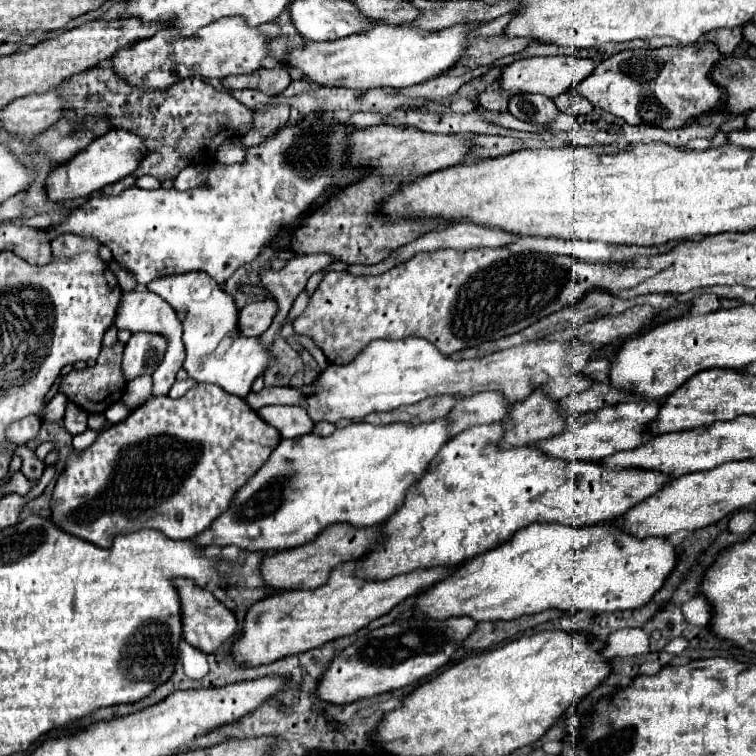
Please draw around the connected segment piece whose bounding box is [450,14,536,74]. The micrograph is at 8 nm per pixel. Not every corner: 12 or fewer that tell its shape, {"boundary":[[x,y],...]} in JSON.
{"boundary":[[514,14],[482,24],[470,40],[466,66],[492,64],[518,54],[534,38],[508,38],[504,32]]}

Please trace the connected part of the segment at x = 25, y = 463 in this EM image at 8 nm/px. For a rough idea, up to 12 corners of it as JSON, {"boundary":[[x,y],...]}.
{"boundary":[[28,446],[14,455],[22,458],[22,474],[38,480],[44,472],[44,460]]}

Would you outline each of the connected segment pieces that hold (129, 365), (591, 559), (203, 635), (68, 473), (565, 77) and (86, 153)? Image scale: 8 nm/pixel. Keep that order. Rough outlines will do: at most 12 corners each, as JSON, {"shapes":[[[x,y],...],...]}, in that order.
{"shapes":[[[136,332],[126,344],[126,380],[152,374],[164,354],[166,336]],[[530,524],[420,594],[430,618],[640,608],[668,538]],[[180,580],[184,640],[214,654],[236,616],[210,590]],[[214,384],[72,452],[52,520],[194,538],[280,444]],[[524,58],[504,68],[500,88],[554,98],[596,68],[590,58]],[[114,128],[56,168],[50,200],[90,196],[130,176],[146,140]]]}

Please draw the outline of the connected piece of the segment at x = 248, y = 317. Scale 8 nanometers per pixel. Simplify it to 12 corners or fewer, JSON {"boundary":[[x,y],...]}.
{"boundary":[[274,298],[252,302],[240,310],[238,328],[260,336],[272,324]]}

